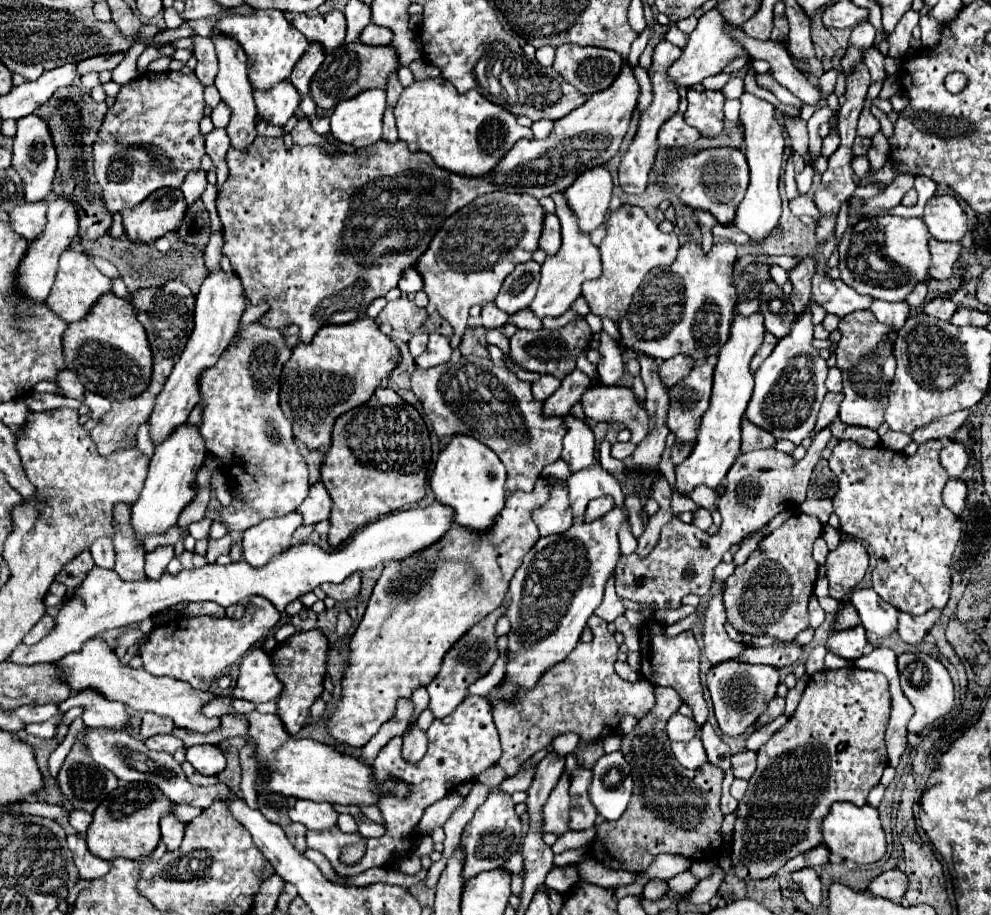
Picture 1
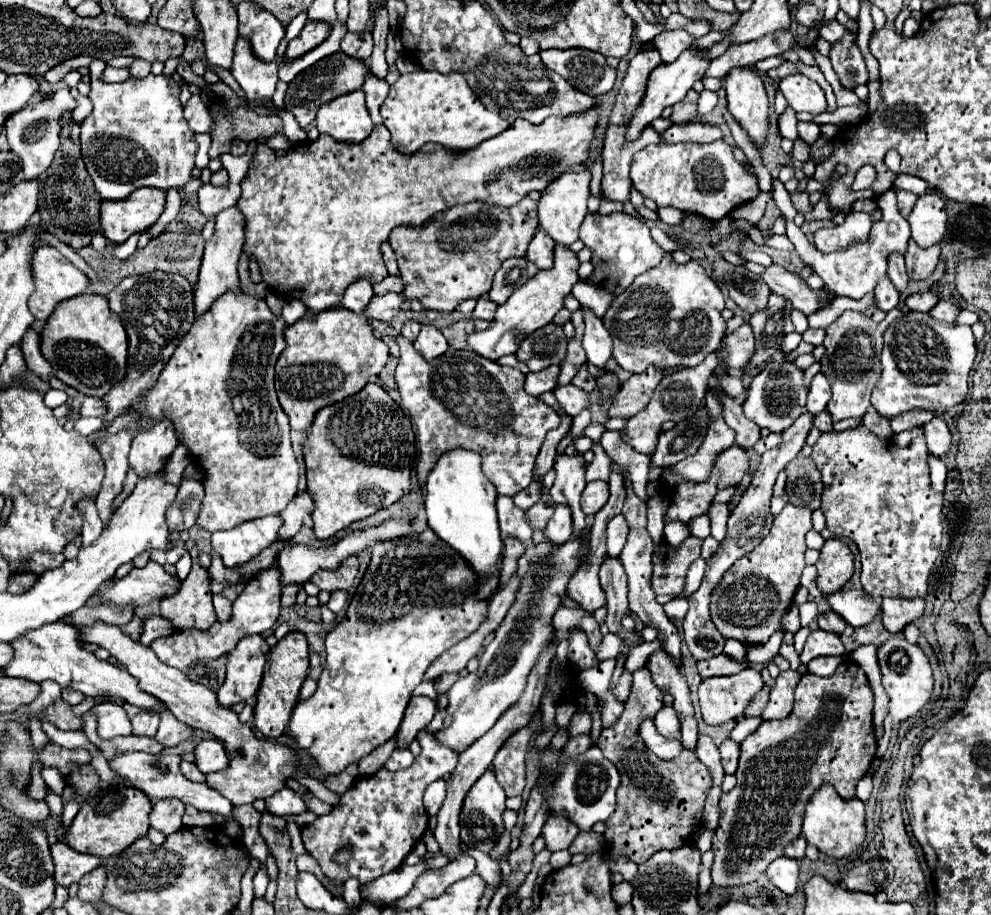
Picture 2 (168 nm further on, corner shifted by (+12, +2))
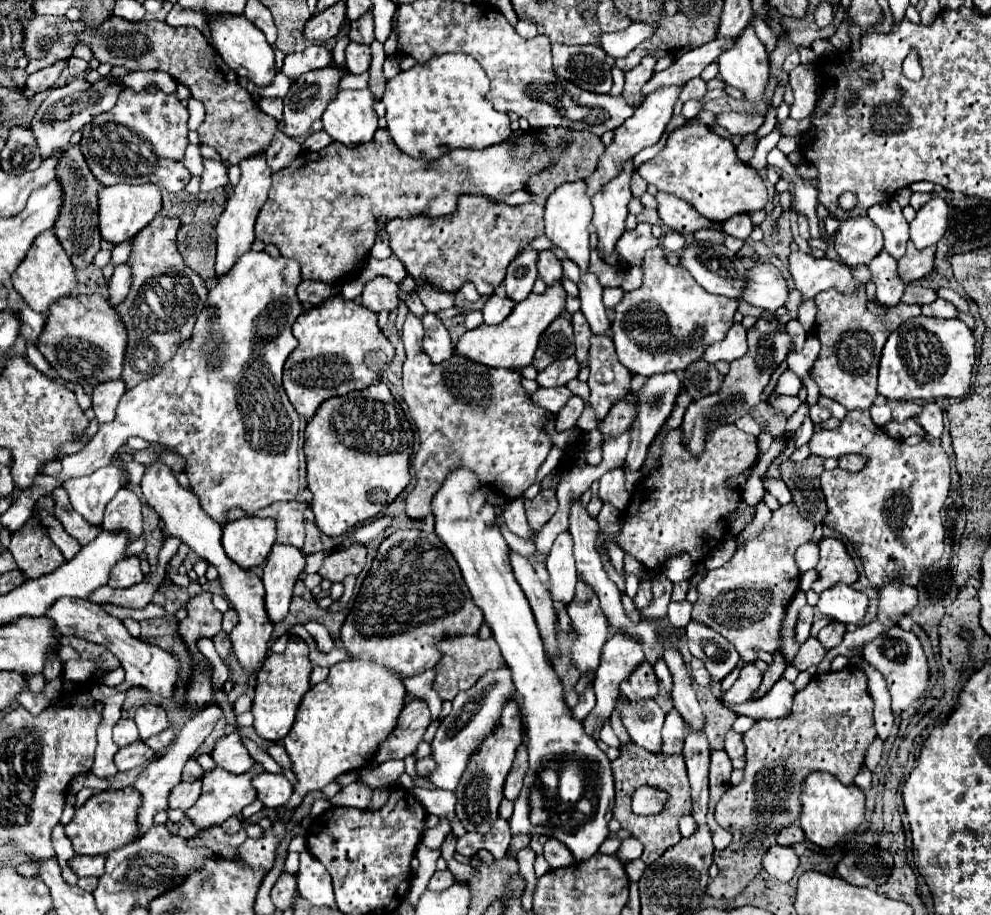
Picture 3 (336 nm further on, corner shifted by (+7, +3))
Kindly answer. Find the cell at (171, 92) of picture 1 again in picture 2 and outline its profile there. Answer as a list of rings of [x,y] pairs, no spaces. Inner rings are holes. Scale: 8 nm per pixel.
[[[92,60],[88,70],[94,110],[80,126],[80,142],[84,164],[100,196],[104,200],[122,200],[140,186],[154,186],[164,192],[170,188],[180,190],[192,178],[196,142],[178,100],[178,84],[164,74],[106,84],[100,80],[104,70],[100,60]]]

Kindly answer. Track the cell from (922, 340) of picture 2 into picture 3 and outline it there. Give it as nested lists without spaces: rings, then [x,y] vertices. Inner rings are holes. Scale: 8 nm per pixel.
[[[917,315],[889,335],[879,363],[877,391],[889,403],[929,403],[937,399],[965,399],[971,391],[973,365],[975,337],[963,321]]]

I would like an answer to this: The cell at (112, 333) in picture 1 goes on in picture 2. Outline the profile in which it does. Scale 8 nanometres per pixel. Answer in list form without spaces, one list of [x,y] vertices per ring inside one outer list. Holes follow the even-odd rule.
[[[82,294],[82,296],[60,302],[60,306],[56,306],[56,310],[52,312],[52,318],[48,318],[48,322],[42,330],[40,350],[42,350],[44,358],[48,360],[48,364],[52,366],[54,376],[60,378],[66,386],[70,386],[86,396],[102,398],[126,374],[126,350],[128,350],[126,332],[124,332],[120,318],[110,312],[106,296]]]

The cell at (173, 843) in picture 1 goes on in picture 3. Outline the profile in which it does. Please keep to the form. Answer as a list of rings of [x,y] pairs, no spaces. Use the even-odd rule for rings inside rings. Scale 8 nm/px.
[[[181,781],[171,793],[169,793],[169,809],[181,809],[187,811],[189,807],[193,807],[193,803],[197,801],[201,793],[201,781],[193,781],[193,783],[185,783]]]

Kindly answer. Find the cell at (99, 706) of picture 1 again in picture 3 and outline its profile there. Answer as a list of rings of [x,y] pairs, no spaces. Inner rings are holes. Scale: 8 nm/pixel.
[[[121,717],[117,721],[117,725],[113,727],[113,741],[123,747],[123,745],[129,745],[133,741],[139,739],[139,733],[137,733],[137,725],[133,719],[127,719],[127,717]]]

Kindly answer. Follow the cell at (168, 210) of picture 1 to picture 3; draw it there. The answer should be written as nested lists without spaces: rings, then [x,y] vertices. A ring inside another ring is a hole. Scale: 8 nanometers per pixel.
[[[153,183],[145,185],[113,185],[113,187],[101,187],[99,189],[99,229],[101,237],[113,245],[129,241],[147,227],[155,215],[161,211],[161,189]]]

